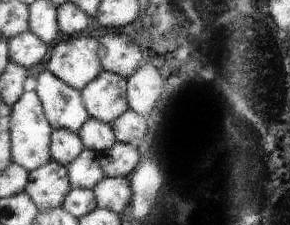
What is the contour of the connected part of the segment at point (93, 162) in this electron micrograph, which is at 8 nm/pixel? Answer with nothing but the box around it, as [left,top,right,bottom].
[67,150,105,189]

